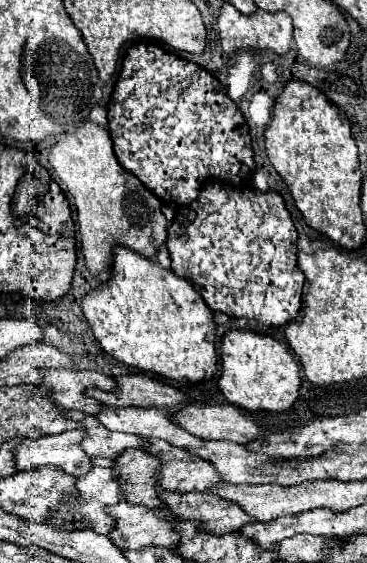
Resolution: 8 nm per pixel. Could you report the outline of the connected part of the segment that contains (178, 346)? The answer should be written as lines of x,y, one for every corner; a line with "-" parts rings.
115,247
111,279
85,295
81,305
95,339
117,361
129,367
137,367
143,373
155,373
177,383
197,383
207,375
217,373
217,335
213,311
189,281
161,269
147,257
133,253
127,247

